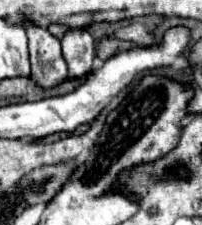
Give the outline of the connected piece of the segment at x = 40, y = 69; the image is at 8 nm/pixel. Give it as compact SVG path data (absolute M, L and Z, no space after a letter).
M23 21L21 23L29 37L29 53L31 53L31 79L41 87L49 89L63 79L67 79L67 63L61 55L61 43L49 29L39 27L37 23Z

